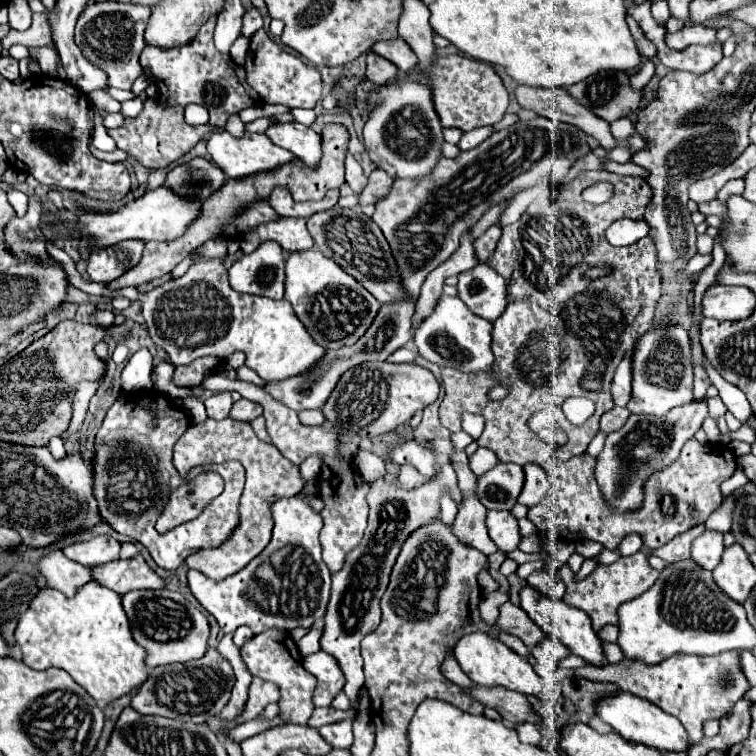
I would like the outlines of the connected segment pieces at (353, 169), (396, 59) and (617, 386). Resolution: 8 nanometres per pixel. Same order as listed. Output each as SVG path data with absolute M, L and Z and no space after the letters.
M347 154L345 168L347 168L347 170L345 170L345 180L347 180L347 184L353 188L353 192L355 192L355 194L359 194L359 192L365 188L367 178L363 176L361 166L355 162L355 158L353 158L351 154Z
M403 38L397 40L383 40L383 42L375 42L371 46L371 52L381 54L383 58L387 58L389 62L393 62L399 72L407 72L417 64L417 56L415 52L407 46L407 42Z
M627 352L627 356L617 366L617 372L611 384L611 394L613 394L615 406L625 406L631 398L631 352Z

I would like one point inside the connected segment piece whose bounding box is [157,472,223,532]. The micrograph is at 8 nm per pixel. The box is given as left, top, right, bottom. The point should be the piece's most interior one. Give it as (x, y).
(188, 501)

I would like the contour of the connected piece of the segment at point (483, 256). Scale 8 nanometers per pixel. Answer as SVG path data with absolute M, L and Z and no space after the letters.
M493 224L483 236L479 236L475 240L475 256L477 256L479 264L487 264L487 260L493 256L499 236L501 236L501 226Z

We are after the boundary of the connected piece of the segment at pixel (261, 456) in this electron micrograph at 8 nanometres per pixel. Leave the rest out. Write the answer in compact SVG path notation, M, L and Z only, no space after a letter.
M209 418L201 424L193 424L187 428L187 432L177 442L175 454L173 454L173 462L183 478L193 467L227 462L227 460L239 460L245 468L246 481L245 490L241 496L239 526L233 530L229 540L223 542L221 546L217 546L213 550L199 550L185 560L189 568L199 570L213 580L223 580L227 576L237 574L255 556L259 556L259 552L271 540L273 520L271 520L269 502L279 496L295 496L305 486L299 476L299 468L293 462L289 462L273 444L261 442L255 436L249 422L239 422L239 420L231 420L231 418L217 422L217 420Z

